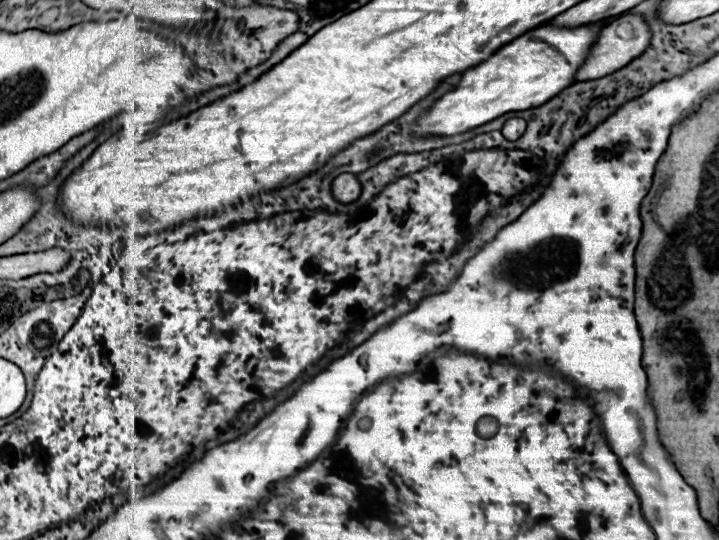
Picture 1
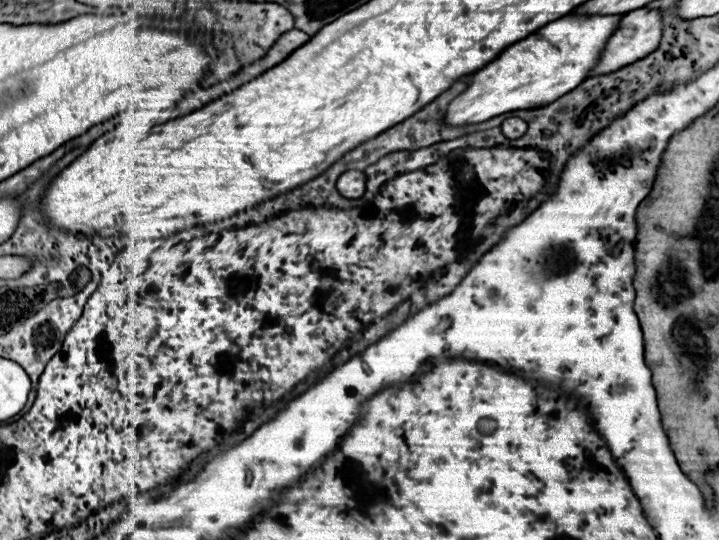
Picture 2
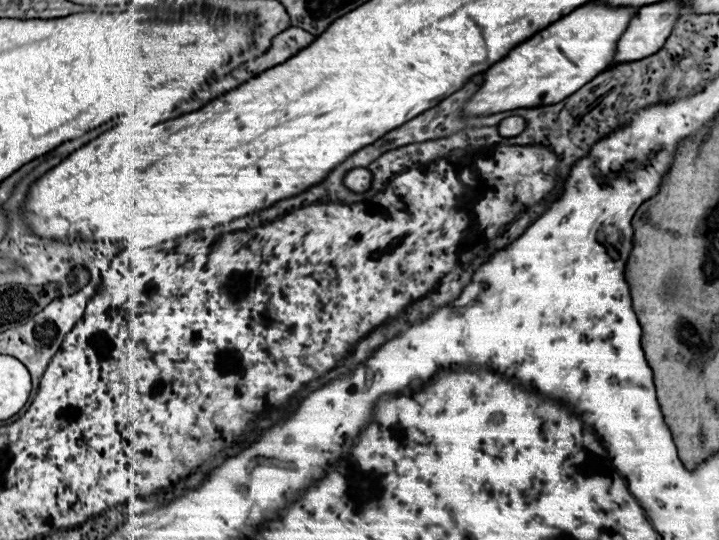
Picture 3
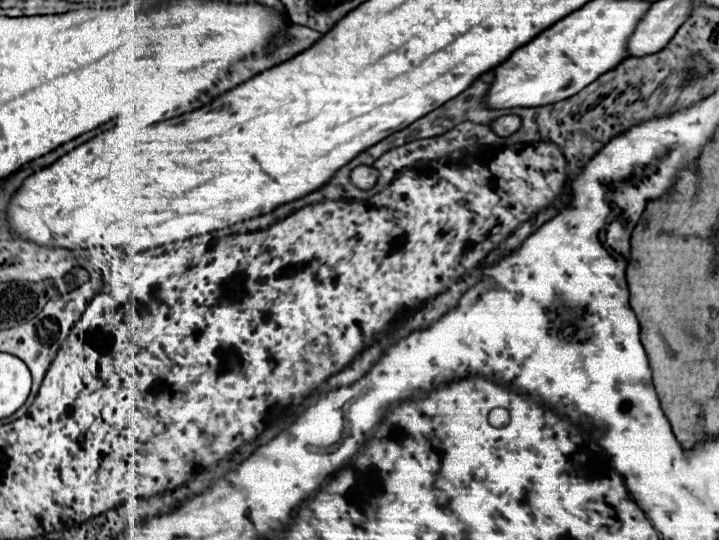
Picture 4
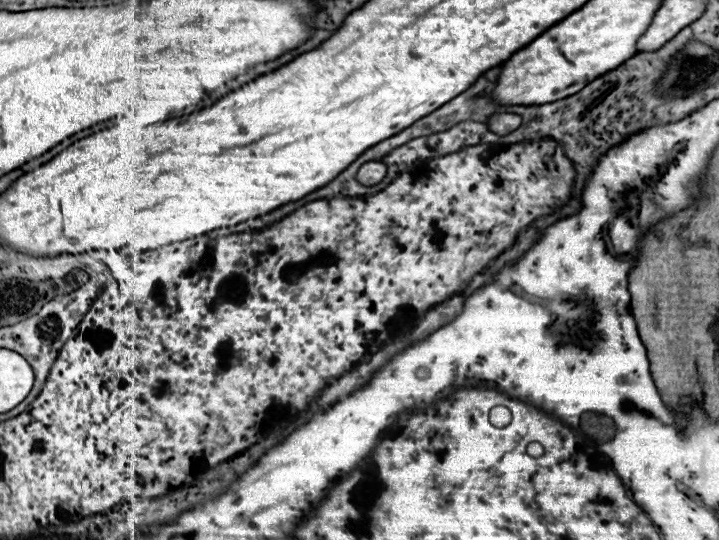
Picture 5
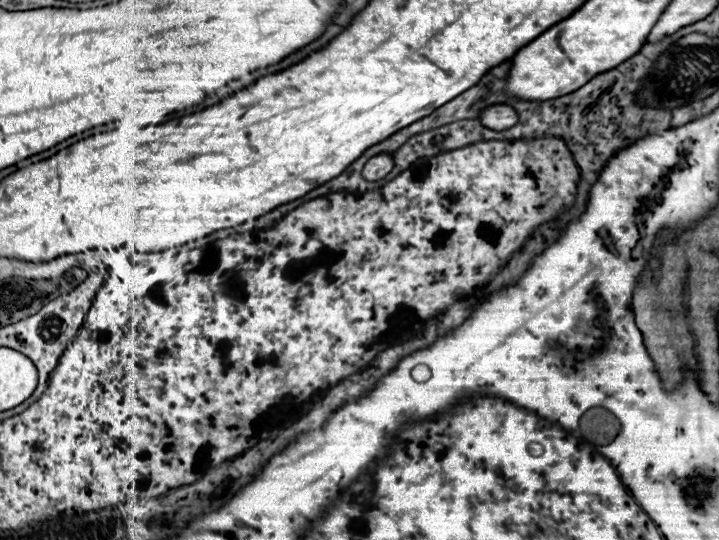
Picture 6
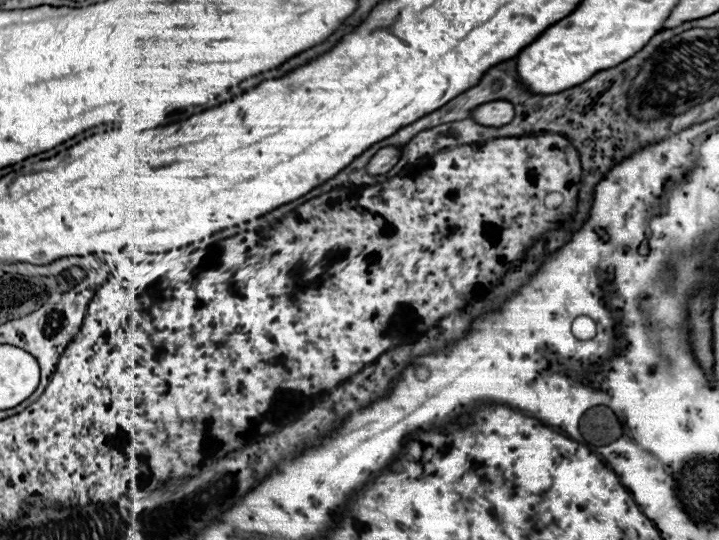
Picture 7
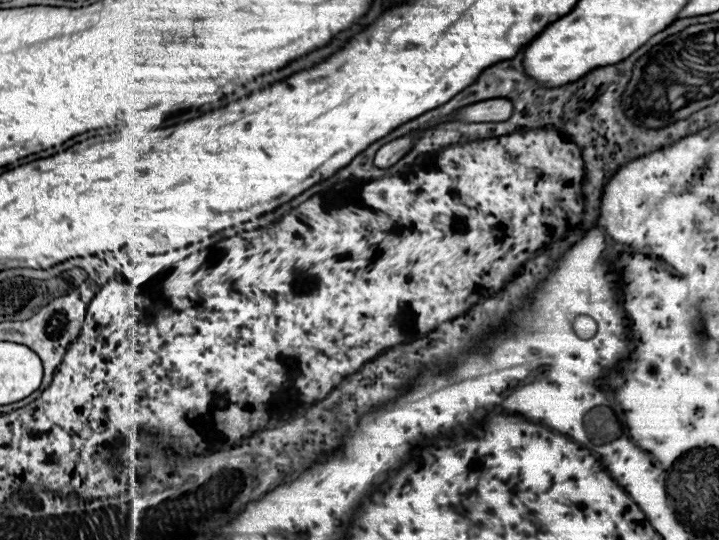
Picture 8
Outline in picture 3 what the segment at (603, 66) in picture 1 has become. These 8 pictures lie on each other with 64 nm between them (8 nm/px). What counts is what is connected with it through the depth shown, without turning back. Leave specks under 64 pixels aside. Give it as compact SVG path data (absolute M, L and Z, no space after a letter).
M656 2L638 8L616 44L614 62L610 62L610 68L624 62L634 62L638 58L648 58L658 52L670 36L678 10L678 2Z

